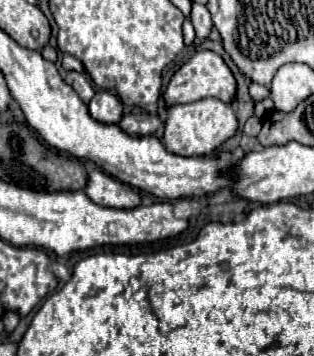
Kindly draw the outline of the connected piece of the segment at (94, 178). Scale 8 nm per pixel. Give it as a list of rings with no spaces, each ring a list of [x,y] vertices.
[[[101,170],[89,172],[89,180],[87,180],[83,192],[99,206],[135,208],[141,204],[141,194],[135,188],[119,182],[117,178],[109,176]]]

